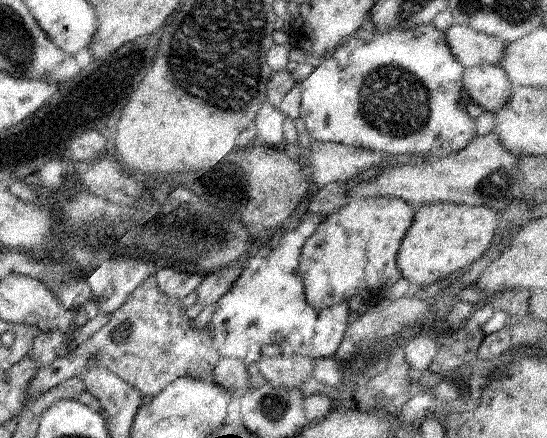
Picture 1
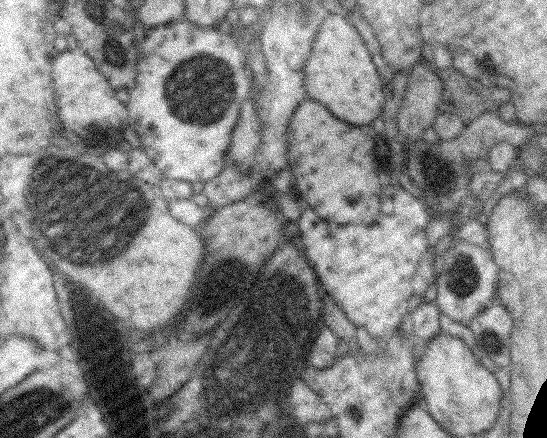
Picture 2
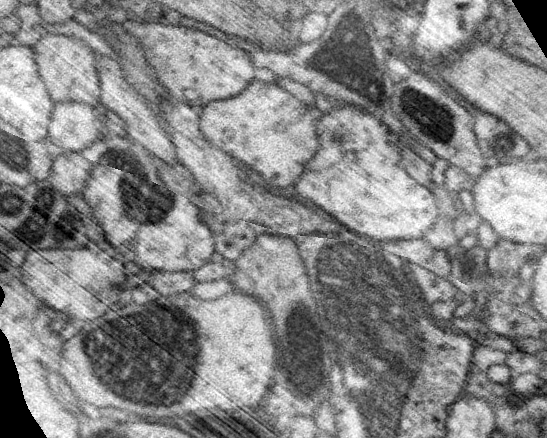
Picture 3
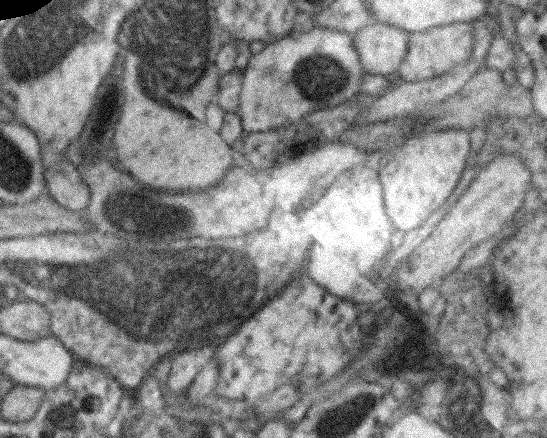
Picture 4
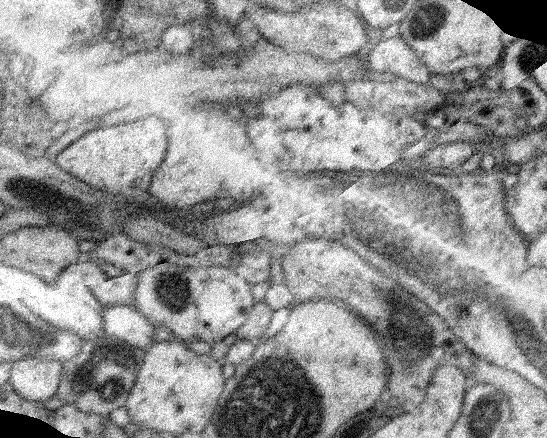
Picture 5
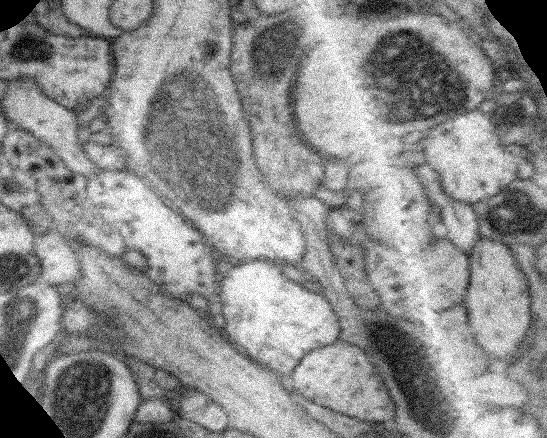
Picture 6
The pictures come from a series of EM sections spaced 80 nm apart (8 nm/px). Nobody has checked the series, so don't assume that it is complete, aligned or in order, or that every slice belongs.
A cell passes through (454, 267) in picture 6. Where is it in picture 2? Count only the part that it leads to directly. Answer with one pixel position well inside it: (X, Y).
(208, 1)

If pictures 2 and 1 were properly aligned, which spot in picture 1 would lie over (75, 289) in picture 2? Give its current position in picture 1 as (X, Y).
(143, 57)

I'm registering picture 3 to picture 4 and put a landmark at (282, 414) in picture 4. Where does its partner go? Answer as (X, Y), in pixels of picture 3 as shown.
(440, 176)

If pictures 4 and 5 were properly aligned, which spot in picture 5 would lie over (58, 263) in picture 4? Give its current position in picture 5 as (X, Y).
(496, 324)

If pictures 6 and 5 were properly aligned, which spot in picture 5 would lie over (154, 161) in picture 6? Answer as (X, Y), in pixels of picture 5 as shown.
(418, 181)

